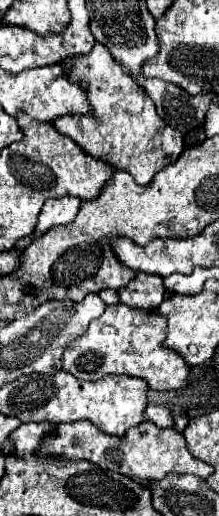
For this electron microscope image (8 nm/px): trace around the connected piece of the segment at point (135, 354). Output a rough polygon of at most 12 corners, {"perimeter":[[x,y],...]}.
{"perimeter":[[107,305],[63,355],[77,379],[189,385],[155,309]]}

